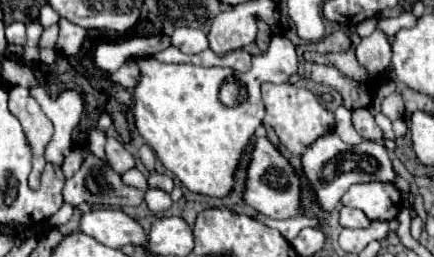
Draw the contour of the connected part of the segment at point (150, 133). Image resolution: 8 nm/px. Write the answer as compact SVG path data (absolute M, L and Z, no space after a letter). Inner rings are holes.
M281 35L271 39L267 53L255 55L251 69L245 73L233 71L229 67L197 67L197 65L167 65L153 61L153 57L141 59L141 83L135 89L135 125L141 137L153 147L161 163L193 193L209 195L209 197L227 197L235 185L235 171L245 153L247 145L251 143L255 129L261 125L265 117L265 107L261 101L261 83L263 81L289 81L291 75L297 73L297 53L295 45ZM233 77L245 89L243 101L229 109L219 101L219 87L225 79Z

